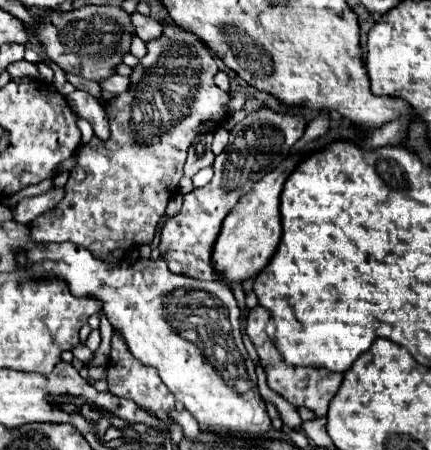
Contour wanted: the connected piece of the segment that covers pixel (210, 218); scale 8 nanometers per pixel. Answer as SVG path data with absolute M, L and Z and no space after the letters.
M258 108L256 112L246 114L232 130L230 142L226 150L216 156L212 168L214 178L202 188L194 188L184 196L182 210L164 224L160 238L160 254L166 258L170 270L176 274L186 274L190 278L216 280L220 282L220 274L212 266L212 250L214 242L220 234L222 220L234 208L242 194L250 192L252 186L272 172L294 148L294 144L302 138L306 128L306 118L296 112L274 112L270 108Z

